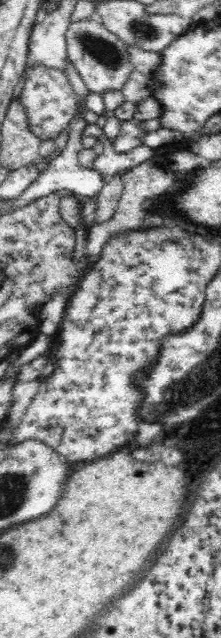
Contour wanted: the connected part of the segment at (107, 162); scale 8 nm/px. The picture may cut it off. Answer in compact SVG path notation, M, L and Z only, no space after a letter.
M89 123L85 126L81 139L86 139L89 136L97 138L103 144L103 152L92 161L92 168L107 178L119 175L119 173L124 175L129 169L133 169L133 167L137 167L137 165L141 165L144 161L151 160L154 157L154 149L145 144L126 152L118 152L114 149L113 143L104 131L95 123Z

